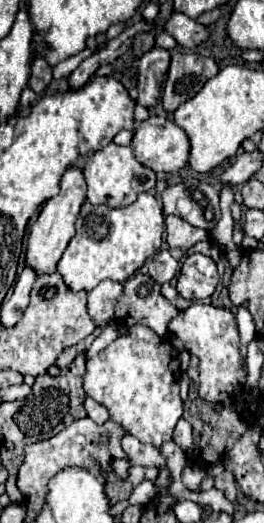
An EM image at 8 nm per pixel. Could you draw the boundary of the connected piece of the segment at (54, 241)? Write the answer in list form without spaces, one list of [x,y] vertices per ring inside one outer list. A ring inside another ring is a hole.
[[[69,166],[61,178],[61,190],[55,198],[47,200],[45,206],[39,212],[37,222],[31,228],[29,234],[29,248],[27,248],[27,264],[33,266],[33,270],[37,274],[45,274],[45,272],[53,272],[63,250],[67,248],[69,240],[75,236],[75,220],[79,214],[81,204],[85,202],[85,192],[87,192],[87,182],[83,176],[81,168]]]

